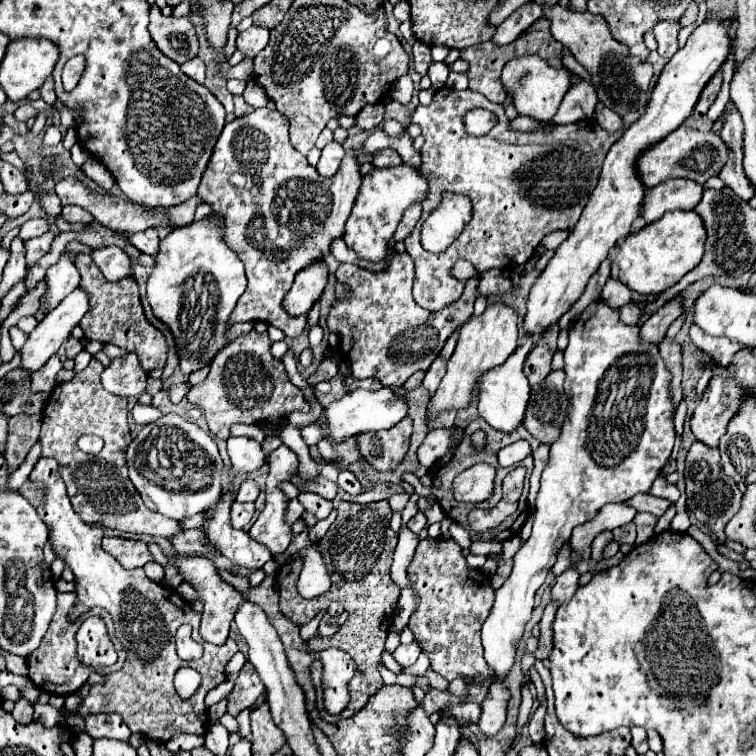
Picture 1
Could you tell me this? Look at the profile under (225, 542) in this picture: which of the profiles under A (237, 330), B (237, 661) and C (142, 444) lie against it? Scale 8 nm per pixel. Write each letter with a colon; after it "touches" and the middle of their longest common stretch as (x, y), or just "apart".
A: apart
B: apart
C: touches (216, 503)

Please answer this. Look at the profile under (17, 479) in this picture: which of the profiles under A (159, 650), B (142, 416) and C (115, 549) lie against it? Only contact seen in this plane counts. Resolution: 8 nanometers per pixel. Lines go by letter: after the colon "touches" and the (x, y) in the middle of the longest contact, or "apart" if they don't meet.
A: touches (33, 467)
B: apart
C: apart

